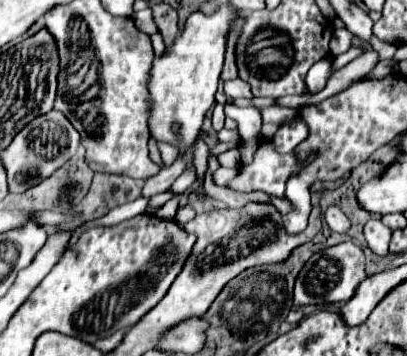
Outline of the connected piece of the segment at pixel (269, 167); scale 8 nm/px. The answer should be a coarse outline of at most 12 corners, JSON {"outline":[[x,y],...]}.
{"outline":[[262,139],[254,159],[226,187],[284,199],[286,181],[302,171],[294,153],[282,155]]}

